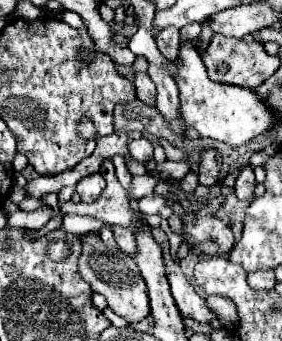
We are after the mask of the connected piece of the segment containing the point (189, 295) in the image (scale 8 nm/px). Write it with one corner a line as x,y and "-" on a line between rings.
152,230
152,232
154,232
154,238
158,238
158,244
162,246
164,264
166,264
166,272
168,272
168,282
170,282
170,288
172,288
172,298
176,300
176,306
182,312
182,316
192,316
194,320
200,320
200,322
206,322
206,324
216,320
216,314
212,310
208,310
206,300
196,294
192,284
180,272
180,266
176,266
172,262
170,252
168,252
166,234
162,230

